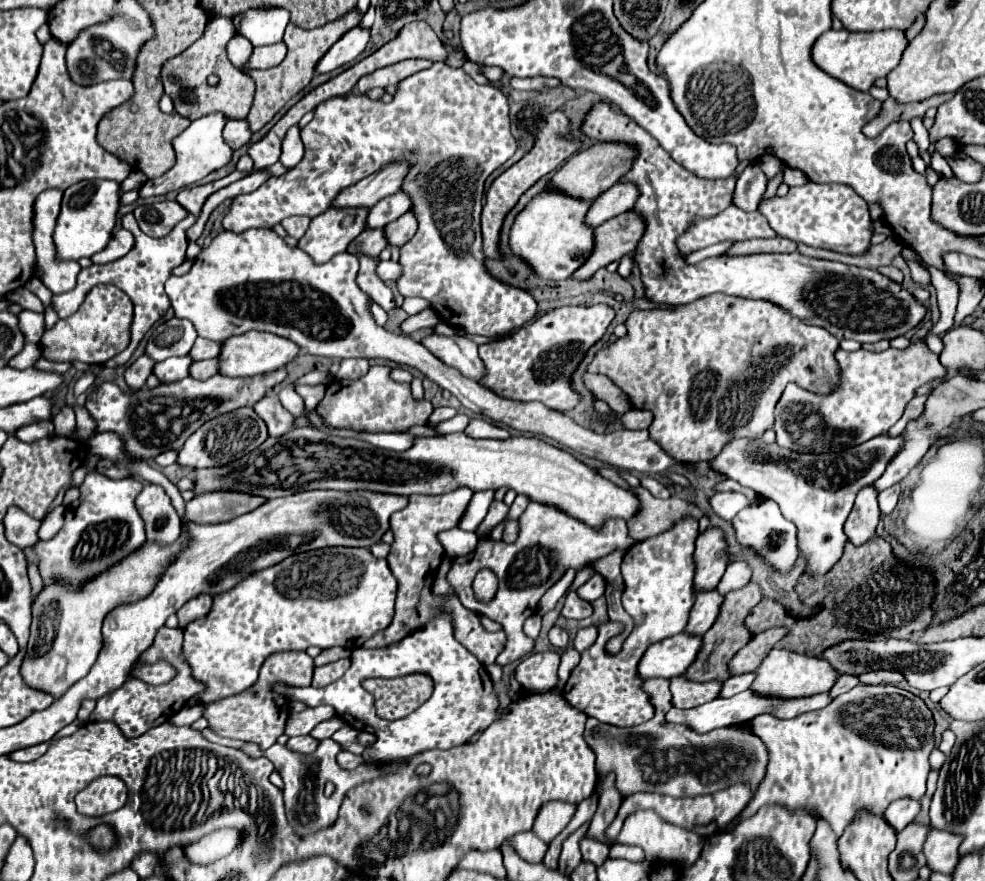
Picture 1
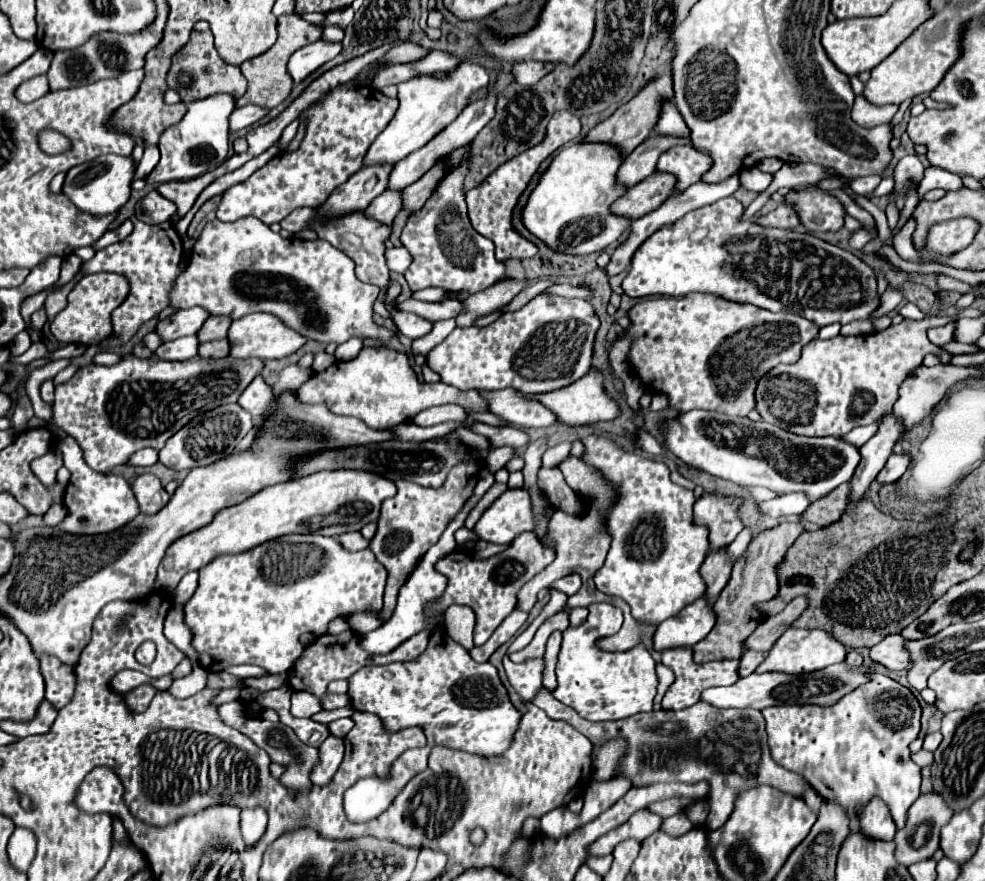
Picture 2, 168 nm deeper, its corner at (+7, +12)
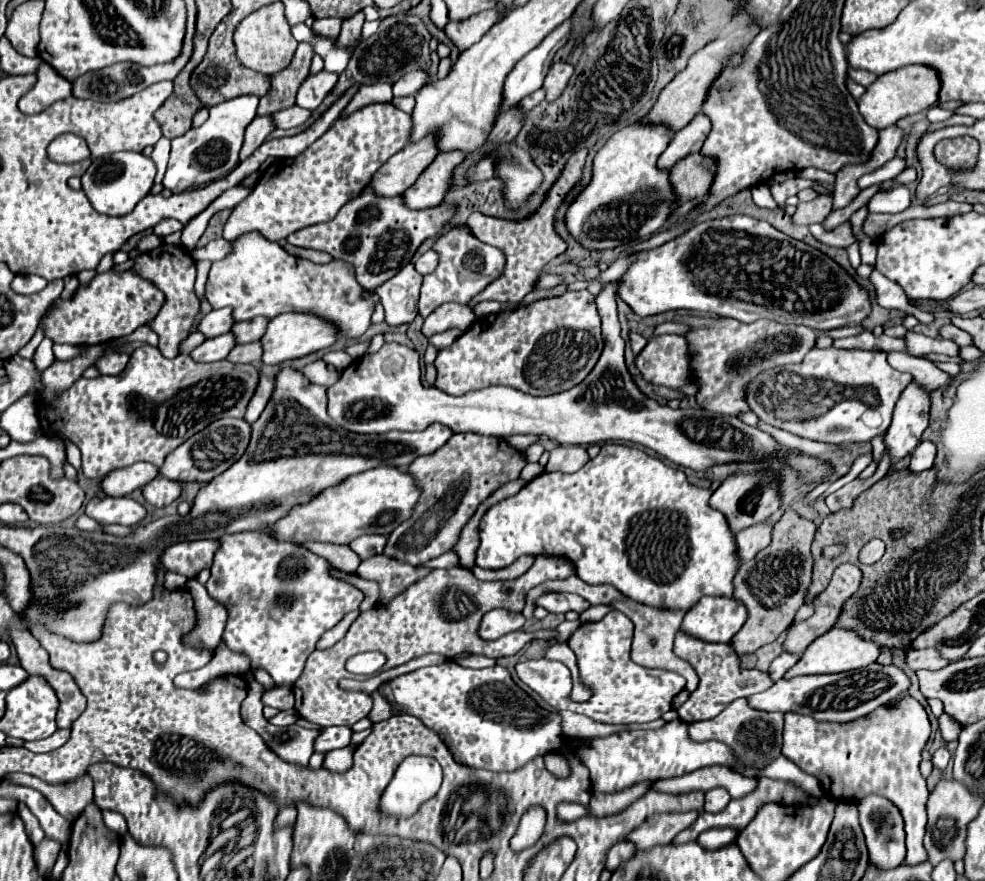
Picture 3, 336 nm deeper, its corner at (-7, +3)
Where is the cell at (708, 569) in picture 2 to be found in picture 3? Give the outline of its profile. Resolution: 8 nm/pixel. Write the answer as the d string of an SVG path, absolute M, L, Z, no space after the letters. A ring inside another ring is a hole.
M766 523L764 525L756 525L752 529L740 531L736 535L736 547L738 547L736 555L738 555L738 561L746 563L746 561L754 559L756 553L770 543L770 533L772 533L772 527L768 527Z

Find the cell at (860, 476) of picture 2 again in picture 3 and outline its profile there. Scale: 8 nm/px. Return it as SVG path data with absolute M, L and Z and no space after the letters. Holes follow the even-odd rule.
M916 383L908 385L900 395L900 403L894 407L892 423L884 435L884 445L892 465L910 455L918 443L922 431L928 427L930 397Z

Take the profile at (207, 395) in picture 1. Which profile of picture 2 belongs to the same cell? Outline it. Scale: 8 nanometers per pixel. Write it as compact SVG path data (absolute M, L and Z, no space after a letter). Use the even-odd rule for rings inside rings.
M134 354L122 356L122 360L114 366L96 366L88 364L82 366L68 382L56 386L56 400L54 400L54 424L62 428L68 436L72 436L84 452L84 460L96 472L108 472L114 466L126 464L126 460L140 448L154 448L160 450L164 442L174 436L184 424L188 424L194 416L214 410L222 404L236 402L246 386L260 374L264 362L260 358L246 358L234 360L232 356L220 360L206 360L206 358L190 358L184 362L166 362L158 360L158 356L150 358L136 358Z

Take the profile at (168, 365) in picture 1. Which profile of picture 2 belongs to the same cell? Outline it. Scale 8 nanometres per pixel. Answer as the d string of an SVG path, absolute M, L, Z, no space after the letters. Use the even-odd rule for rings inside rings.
M184 336L184 338L178 338L178 340L172 340L172 342L164 342L156 354L162 358L162 360L190 360L198 354L198 336Z

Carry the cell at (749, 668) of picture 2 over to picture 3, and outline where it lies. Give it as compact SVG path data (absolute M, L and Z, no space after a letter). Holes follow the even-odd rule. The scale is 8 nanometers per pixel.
M782 653L778 655L772 663L770 663L770 669L768 669L768 675L772 681L778 681L782 679L782 675L798 661L798 655L790 655L790 653Z

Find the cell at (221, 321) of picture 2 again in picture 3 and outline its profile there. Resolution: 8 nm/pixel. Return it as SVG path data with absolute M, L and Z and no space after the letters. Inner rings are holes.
M256 317L252 321L242 321L232 325L232 335L236 337L236 343L252 343L258 341L264 335L264 329L268 325L266 317Z

